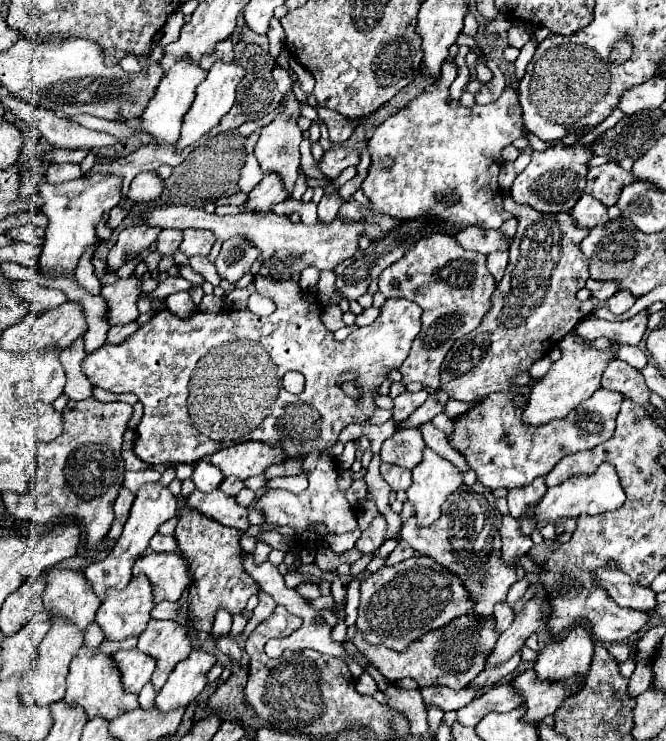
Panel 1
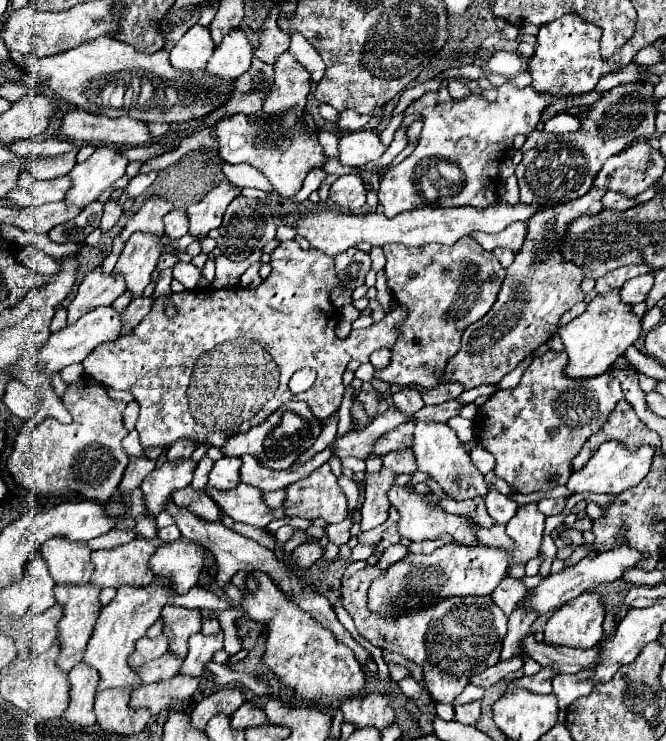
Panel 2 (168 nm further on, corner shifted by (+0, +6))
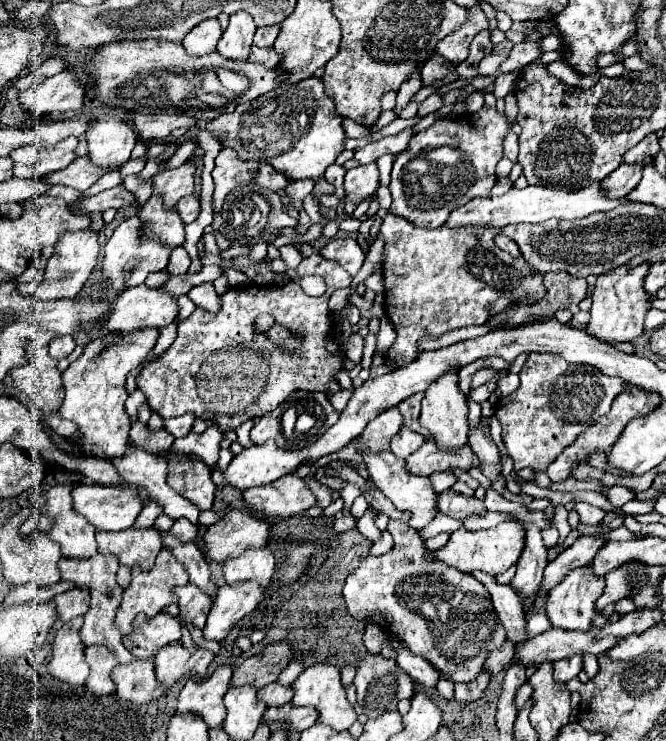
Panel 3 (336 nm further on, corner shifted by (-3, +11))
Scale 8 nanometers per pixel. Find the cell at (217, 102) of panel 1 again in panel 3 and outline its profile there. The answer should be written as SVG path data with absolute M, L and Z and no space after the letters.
M236 12L230 16L230 24L224 30L218 52L230 60L246 60L250 56L256 24L248 12Z

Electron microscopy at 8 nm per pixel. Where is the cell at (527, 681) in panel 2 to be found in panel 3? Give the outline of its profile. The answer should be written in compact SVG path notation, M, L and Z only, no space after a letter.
M570 656L570 658L556 660L554 662L554 680L566 684L572 678L576 678L580 670L582 670L582 658L580 656Z

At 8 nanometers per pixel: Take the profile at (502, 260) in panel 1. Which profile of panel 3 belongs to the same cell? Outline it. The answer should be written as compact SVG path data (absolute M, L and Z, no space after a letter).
M496 236L496 238L494 238L494 244L496 244L500 250L504 250L504 252L512 254L514 258L518 258L518 256L520 256L520 250L518 250L516 242L514 242L514 240L510 240L510 238L506 238L506 236Z

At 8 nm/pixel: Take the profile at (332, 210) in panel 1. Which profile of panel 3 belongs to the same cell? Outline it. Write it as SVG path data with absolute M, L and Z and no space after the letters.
M376 164L358 166L346 172L344 176L344 204L360 204L368 196L372 196L378 188L378 168Z

